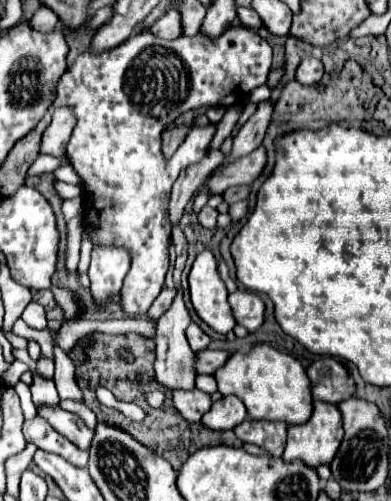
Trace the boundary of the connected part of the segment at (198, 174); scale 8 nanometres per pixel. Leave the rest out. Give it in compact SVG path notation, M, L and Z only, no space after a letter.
M216 149L216 151L208 151L208 155L196 163L196 165L190 165L188 169L184 169L174 187L172 187L172 195L170 195L170 225L178 225L180 223L180 217L184 213L184 207L186 203L192 199L192 195L204 185L204 179L224 161L222 153Z

